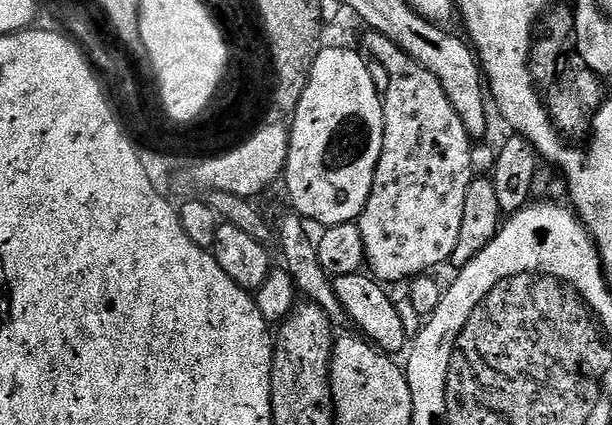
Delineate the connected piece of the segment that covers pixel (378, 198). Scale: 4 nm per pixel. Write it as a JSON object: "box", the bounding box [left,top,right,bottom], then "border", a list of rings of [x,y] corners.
{"box":[356,32,475,284],"border":[[[373,32],[367,35],[365,53],[373,61],[384,64],[389,85],[382,104],[384,148],[380,164],[376,164],[376,176],[368,204],[364,204],[356,225],[364,244],[364,262],[369,273],[383,284],[405,283],[425,275],[441,262],[449,263],[452,252],[456,252],[460,223],[464,217],[464,196],[468,196],[468,184],[475,178],[471,165],[472,139],[464,128],[464,120],[460,120],[456,108],[452,108],[452,100],[448,100],[440,80],[436,80],[432,72],[396,48],[388,36]]]}

